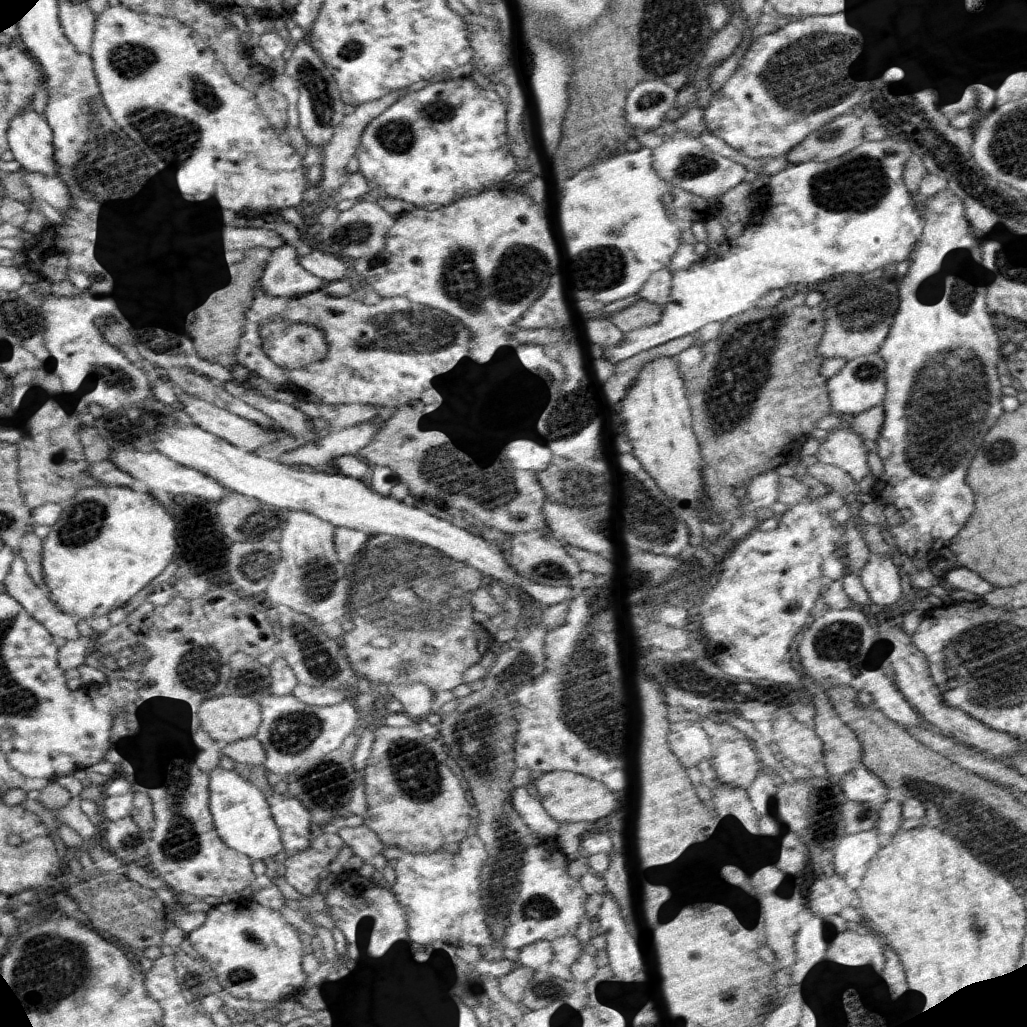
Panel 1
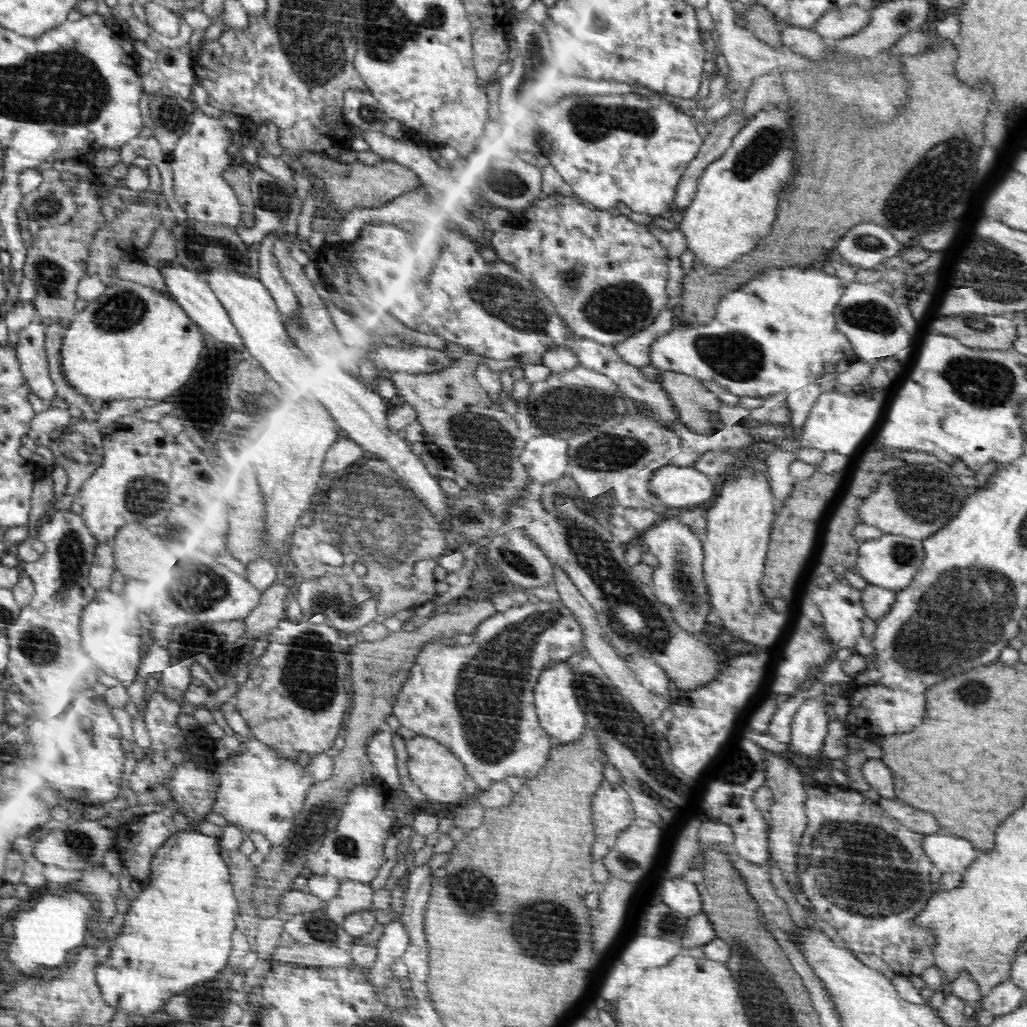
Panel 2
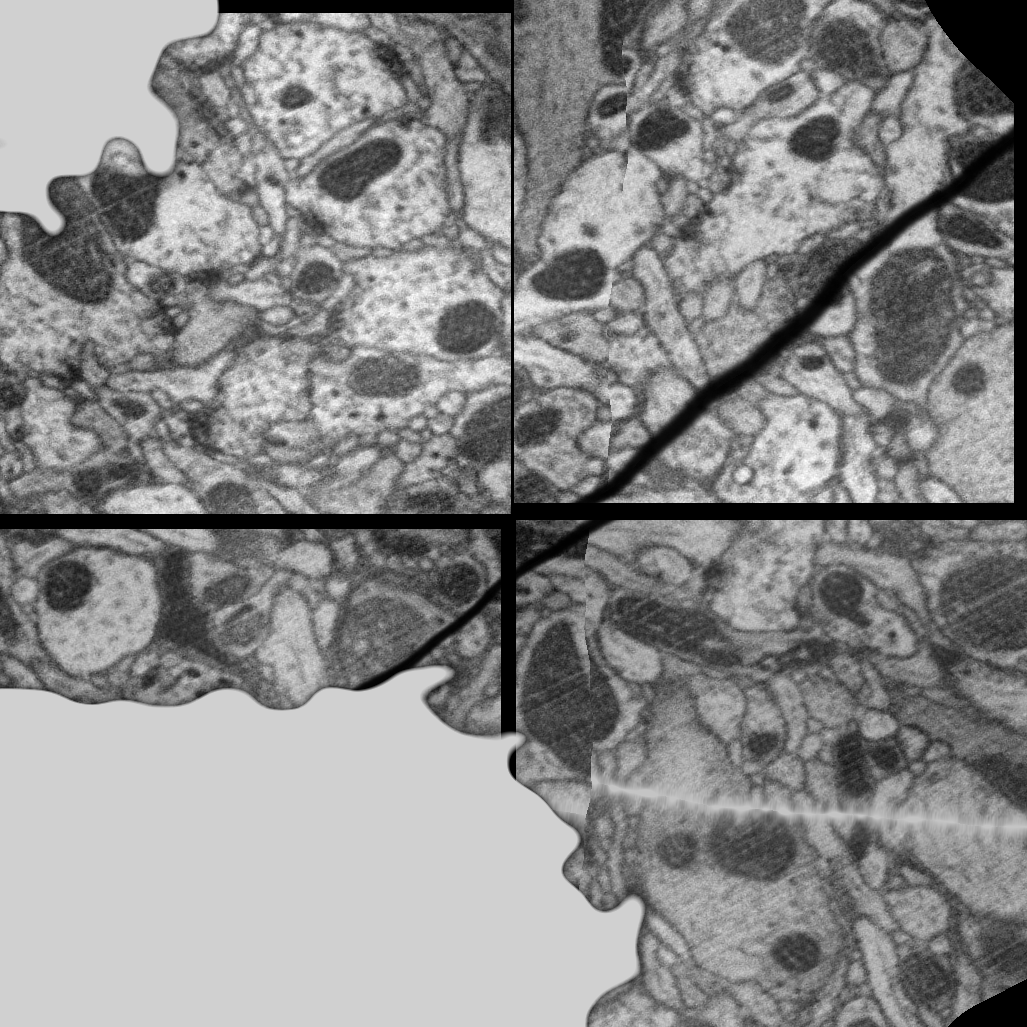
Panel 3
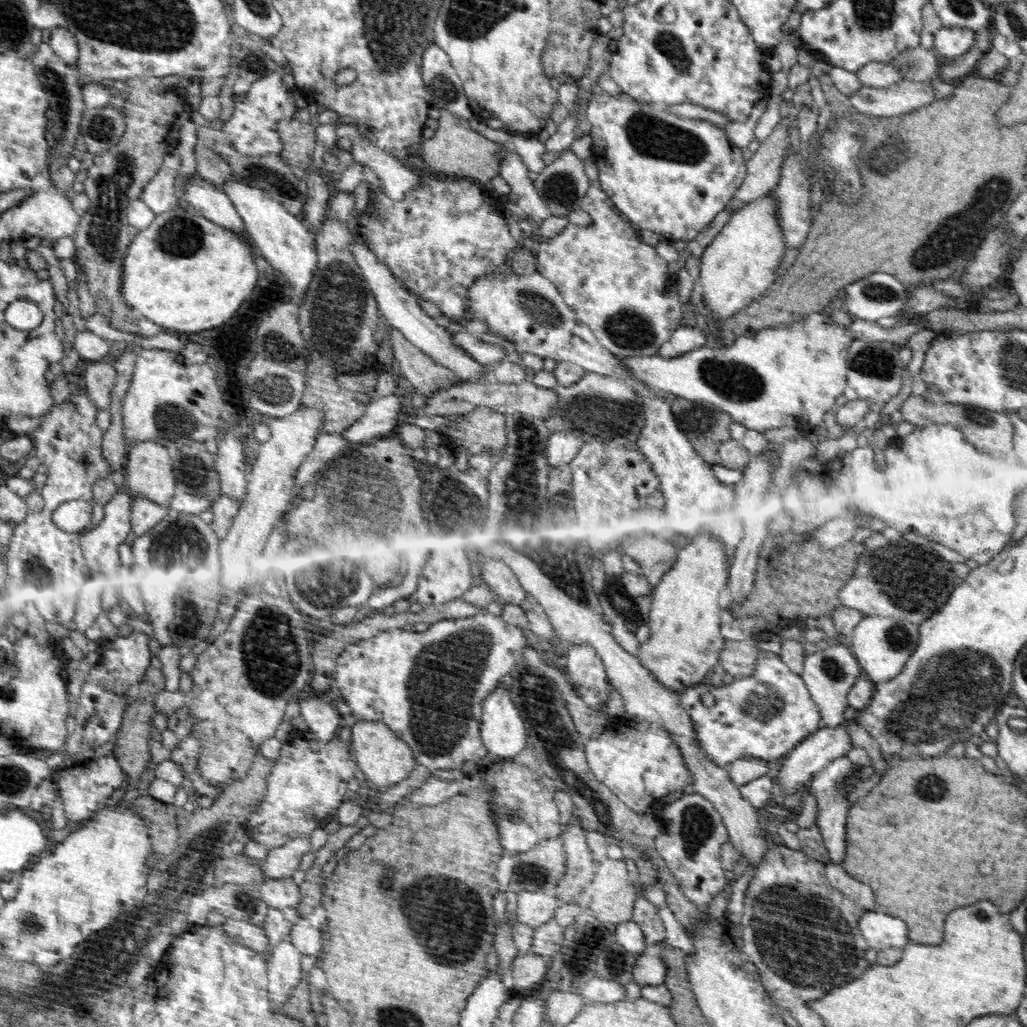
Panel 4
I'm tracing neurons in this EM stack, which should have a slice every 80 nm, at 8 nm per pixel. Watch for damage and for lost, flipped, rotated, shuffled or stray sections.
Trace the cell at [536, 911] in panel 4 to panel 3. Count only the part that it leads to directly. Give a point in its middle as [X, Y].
[790, 769]

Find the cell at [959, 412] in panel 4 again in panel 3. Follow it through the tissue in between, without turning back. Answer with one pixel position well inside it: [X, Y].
[787, 99]

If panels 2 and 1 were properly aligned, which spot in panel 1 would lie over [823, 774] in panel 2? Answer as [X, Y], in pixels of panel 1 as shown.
[916, 603]

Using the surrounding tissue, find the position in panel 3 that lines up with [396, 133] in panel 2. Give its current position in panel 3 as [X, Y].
[193, 283]

